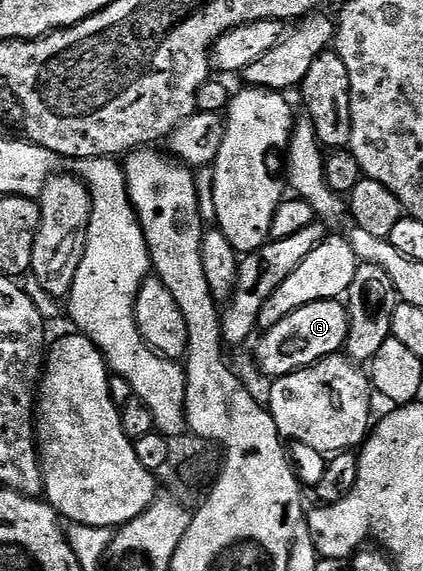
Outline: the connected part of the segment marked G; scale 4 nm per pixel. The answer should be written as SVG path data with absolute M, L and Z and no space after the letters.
M324 299L303 309L295 309L291 317L283 317L279 325L261 331L257 343L257 367L270 380L295 373L301 367L309 367L329 355L338 354L344 348L349 328L349 308L341 299Z

